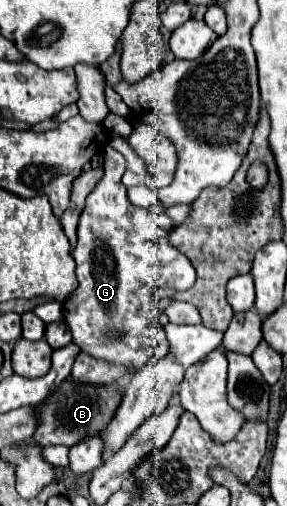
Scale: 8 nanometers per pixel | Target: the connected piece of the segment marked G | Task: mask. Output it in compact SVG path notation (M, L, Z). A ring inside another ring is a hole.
M106 146L104 176L88 194L86 206L80 214L78 242L76 242L76 248L72 250L72 256L76 260L76 278L80 286L72 294L72 298L68 298L64 304L64 320L70 326L74 342L84 352L96 358L106 358L108 362L114 362L114 364L124 364L130 368L130 372L134 372L156 356L156 344L158 344L158 358L168 354L168 340L164 334L164 326L156 318L152 292L158 286L172 286L176 292L188 290L194 284L196 272L190 260L170 244L168 230L162 230L154 222L152 212L146 208L138 208L128 200L126 186L120 182L124 172L126 172L124 156L116 152L112 146ZM110 328L122 330L124 334L118 338L106 338Z

